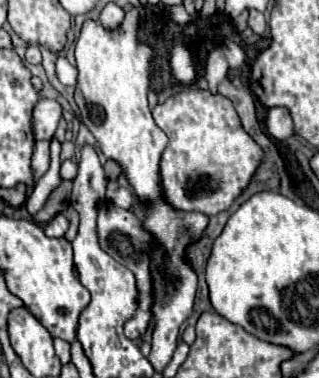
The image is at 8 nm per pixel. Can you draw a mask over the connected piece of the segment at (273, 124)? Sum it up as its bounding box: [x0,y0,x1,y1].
[264,107,292,141]

